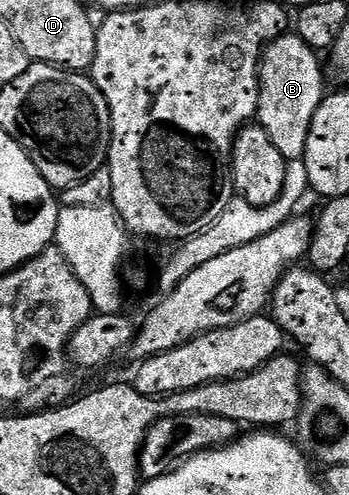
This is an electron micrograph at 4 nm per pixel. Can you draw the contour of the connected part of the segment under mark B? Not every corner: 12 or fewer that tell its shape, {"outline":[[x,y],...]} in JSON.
{"outline":[[298,34],[266,43],[258,125],[302,158],[325,96],[320,55]]}

